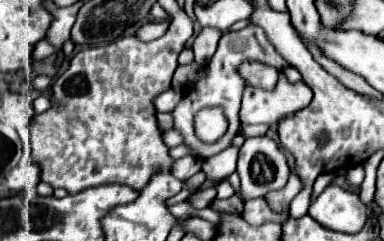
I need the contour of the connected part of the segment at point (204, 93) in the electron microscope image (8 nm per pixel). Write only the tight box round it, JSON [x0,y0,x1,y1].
[170,26,288,158]

